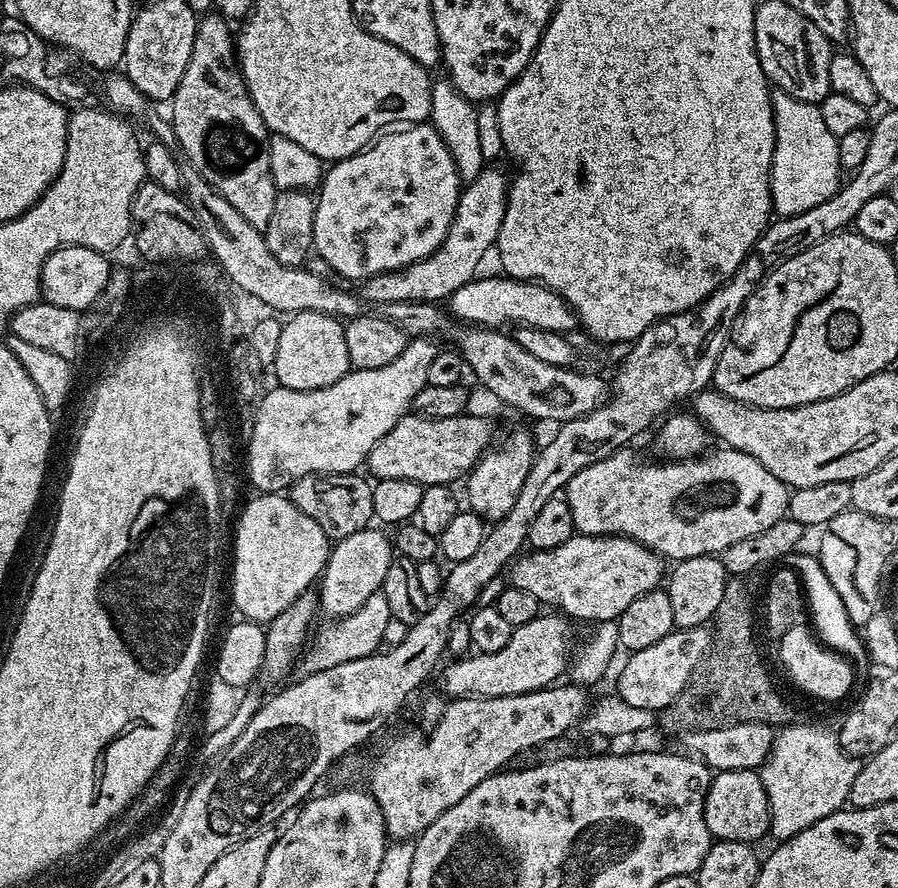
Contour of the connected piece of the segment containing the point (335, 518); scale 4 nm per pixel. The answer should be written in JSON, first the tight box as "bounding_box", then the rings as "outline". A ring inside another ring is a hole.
{"bounding_box":[286,472,374,542],"outline":[[[315,472],[306,478],[298,478],[298,482],[287,489],[286,495],[306,518],[314,518],[314,522],[322,526],[332,542],[358,534],[358,530],[369,527],[374,520],[372,484],[356,472]]]}

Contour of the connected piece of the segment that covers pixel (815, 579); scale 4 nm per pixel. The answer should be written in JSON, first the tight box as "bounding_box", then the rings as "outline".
{"bounding_box":[785,550,870,677],"outline":[[[797,550],[785,557],[787,567],[792,568],[800,575],[800,581],[804,586],[804,594],[808,602],[809,619],[813,631],[819,637],[821,643],[827,645],[833,652],[839,652],[844,658],[853,664],[857,677],[864,676],[870,669],[868,652],[865,650],[863,637],[857,627],[849,620],[846,608],[839,597],[837,590],[830,584],[825,571],[822,570],[821,562],[817,555],[804,554],[804,551]]]}

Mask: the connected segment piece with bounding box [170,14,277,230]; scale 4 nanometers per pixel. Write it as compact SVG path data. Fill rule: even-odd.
M219 14L211 15L205 20L203 17L196 25L194 50L190 50L186 74L182 74L182 82L178 82L178 90L170 101L172 133L176 135L176 144L182 156L184 151L183 159L192 163L189 165L194 171L210 182L210 186L214 186L214 190L218 190L218 194L222 194L222 198L226 198L226 202L230 202L230 206L234 206L234 210L238 210L250 226L263 230L266 222L270 222L270 214L274 214L277 193L270 174L270 133L262 114L258 114L258 106L254 106L250 98L244 75L240 72L233 25Z

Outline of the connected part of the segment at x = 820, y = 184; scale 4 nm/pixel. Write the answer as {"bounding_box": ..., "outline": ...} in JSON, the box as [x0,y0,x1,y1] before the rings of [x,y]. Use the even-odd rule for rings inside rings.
{"bounding_box":[772,92,842,217],"outline":[[[772,92],[774,148],[772,154],[772,211],[777,217],[814,210],[842,186],[838,138],[822,122],[819,104],[802,102],[790,94]]]}

